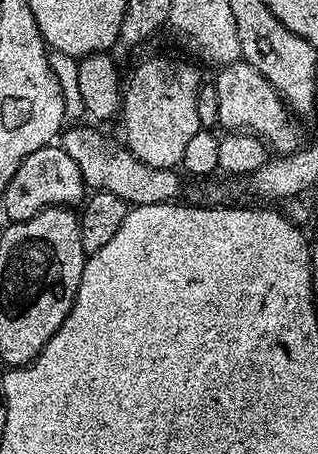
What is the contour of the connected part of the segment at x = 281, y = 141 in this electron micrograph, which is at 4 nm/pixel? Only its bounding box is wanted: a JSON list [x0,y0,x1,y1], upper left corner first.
[216,60,300,154]

